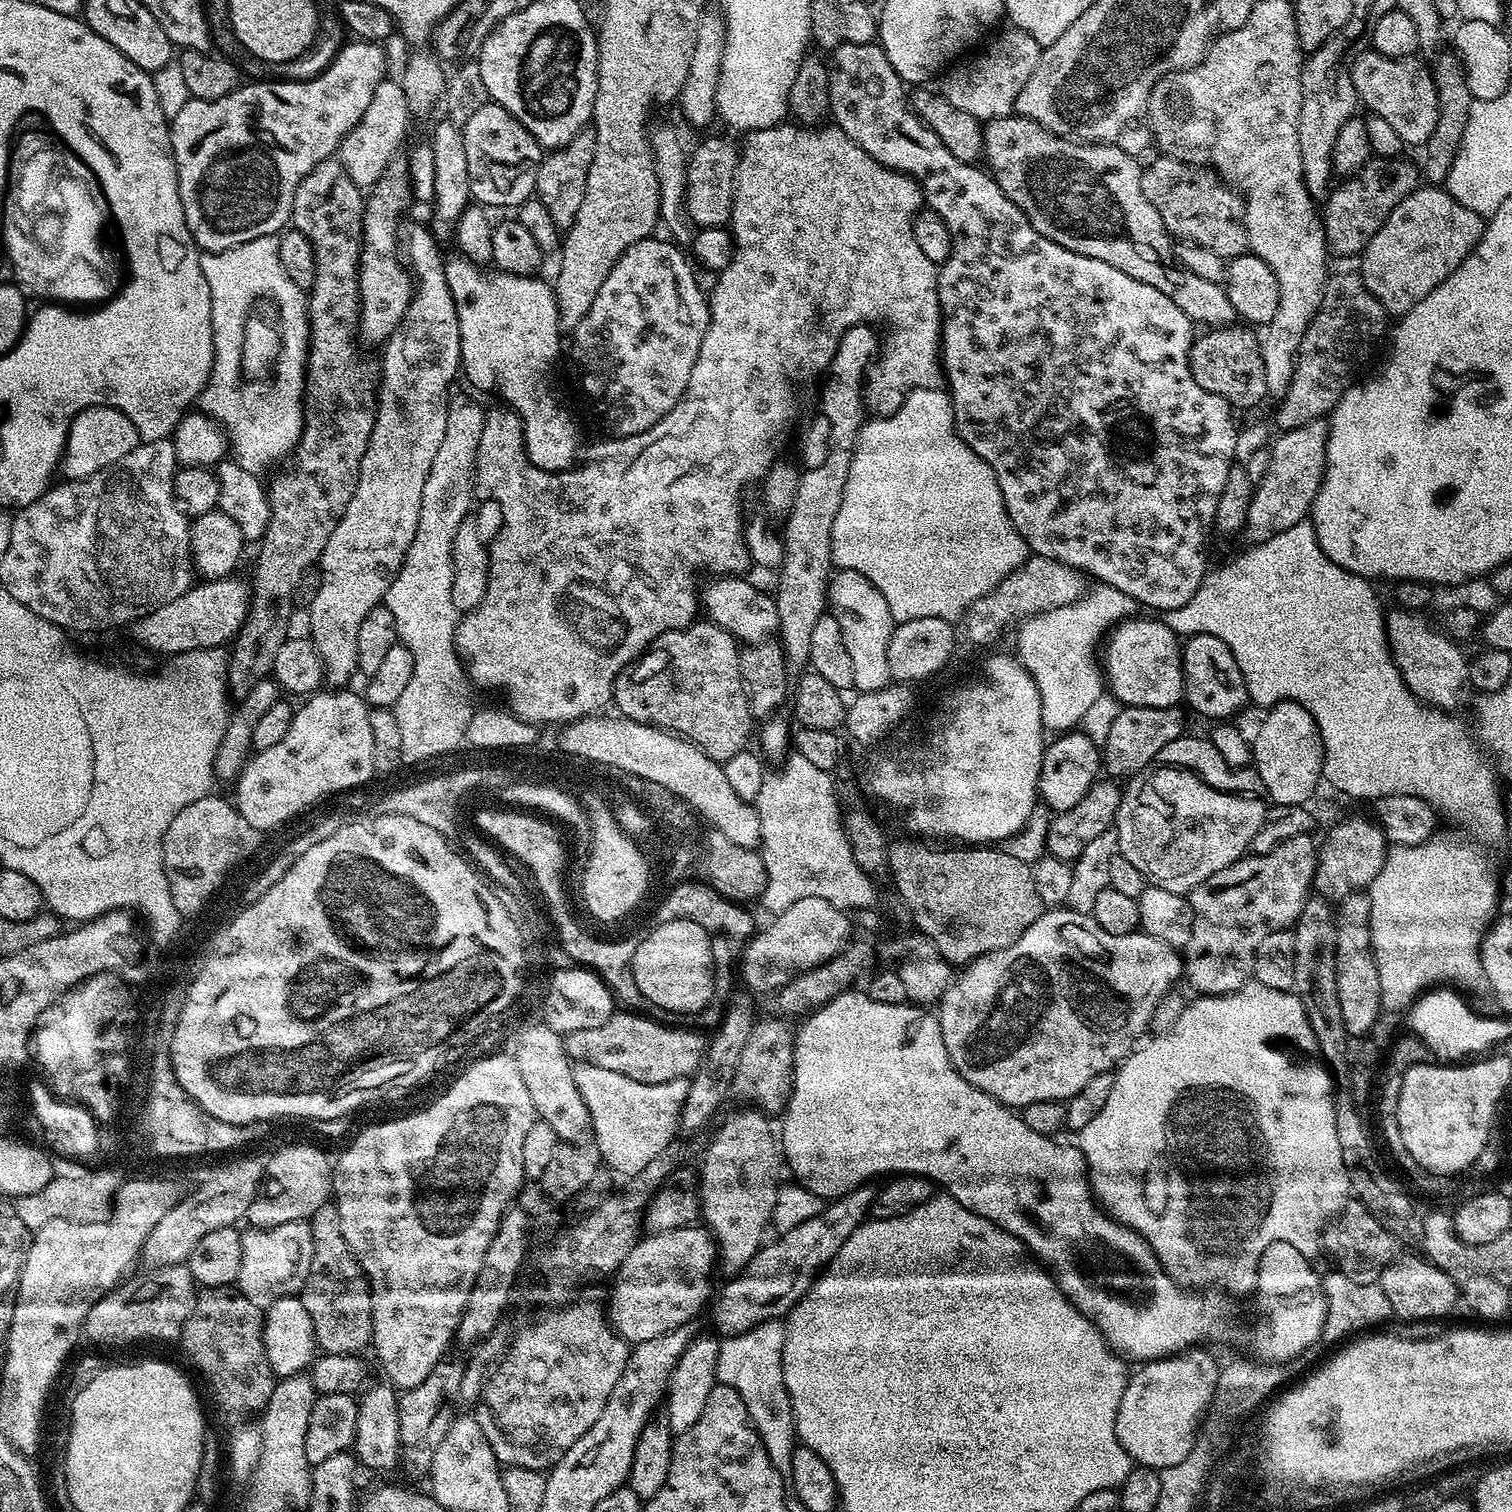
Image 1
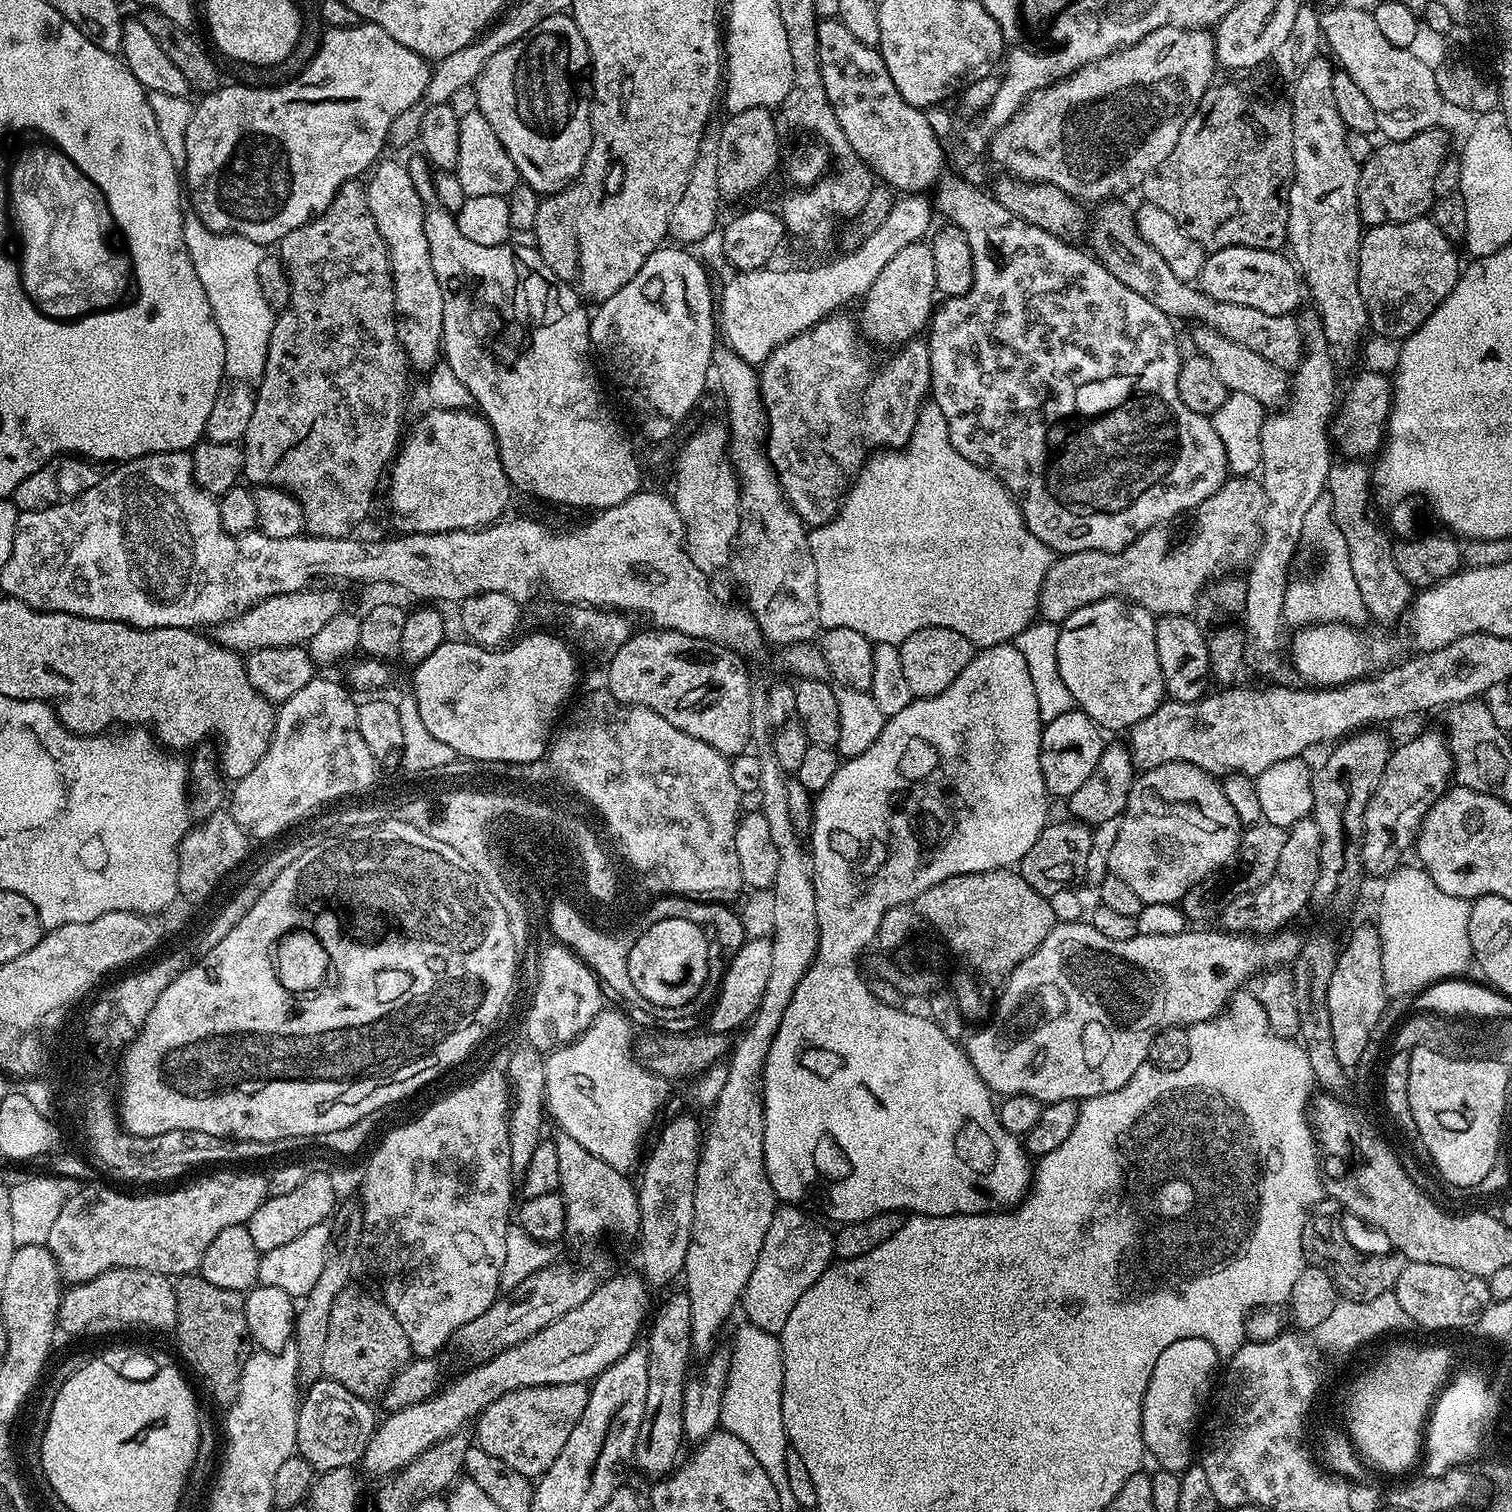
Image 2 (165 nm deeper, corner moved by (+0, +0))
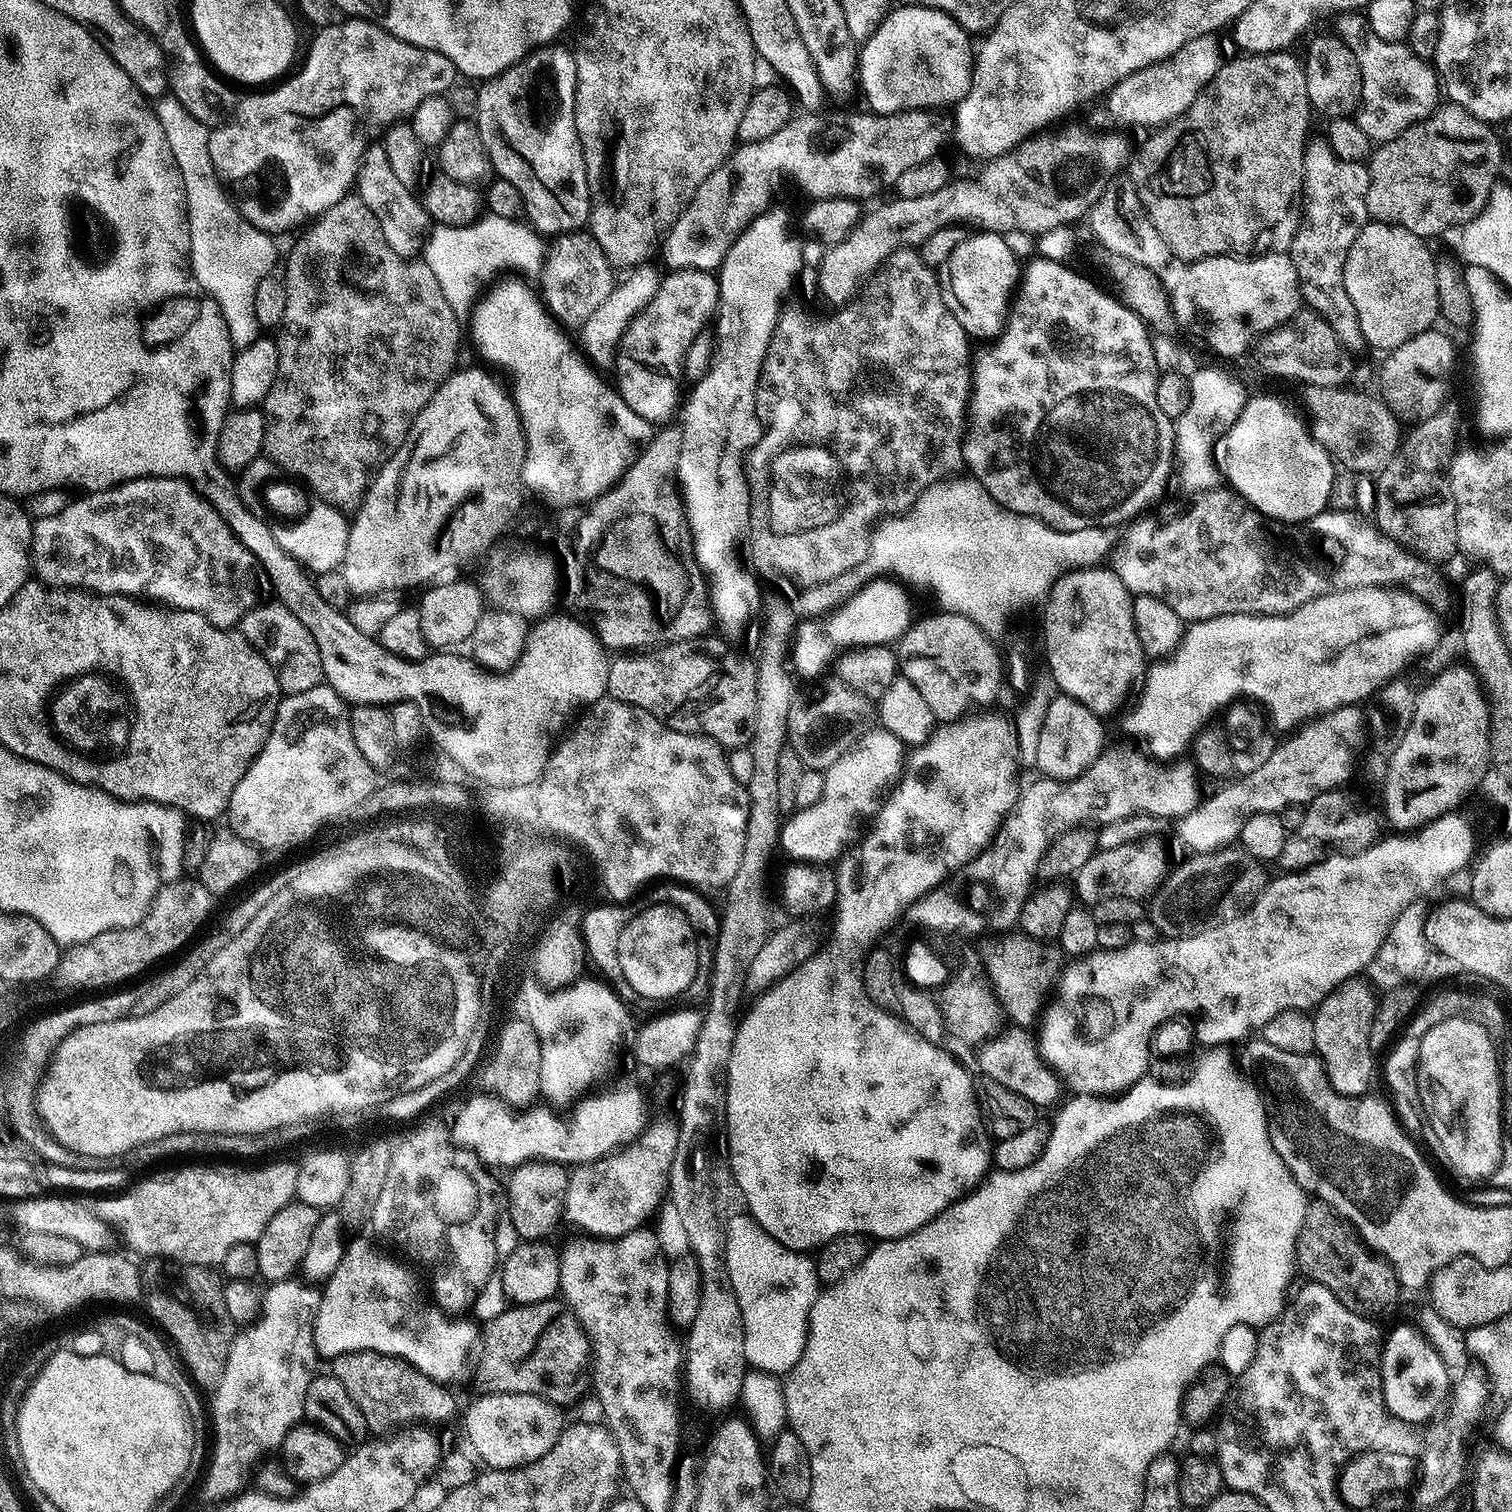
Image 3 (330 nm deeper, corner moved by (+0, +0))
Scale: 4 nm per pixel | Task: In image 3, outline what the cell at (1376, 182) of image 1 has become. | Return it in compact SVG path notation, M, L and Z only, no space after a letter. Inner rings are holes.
M1451 102L1441 103L1436 109L1424 120L1419 120L1414 126L1410 126L1406 130L1402 130L1402 134L1398 134L1398 138L1387 140L1384 144L1379 145L1373 151L1370 159L1367 161L1368 170L1368 193L1366 194L1366 206L1368 207L1369 217L1373 221L1382 224L1393 224L1394 226L1402 226L1406 230L1410 230L1414 234L1425 238L1433 238L1432 236L1440 236L1447 228L1463 226L1468 221L1473 220L1484 208L1484 203L1490 198L1493 188L1498 183L1496 175L1500 172L1500 167L1504 164L1504 148L1500 145L1500 140L1496 137L1497 129L1489 124L1487 120L1479 120L1474 114L1470 114L1470 110L1466 110L1462 106Z

